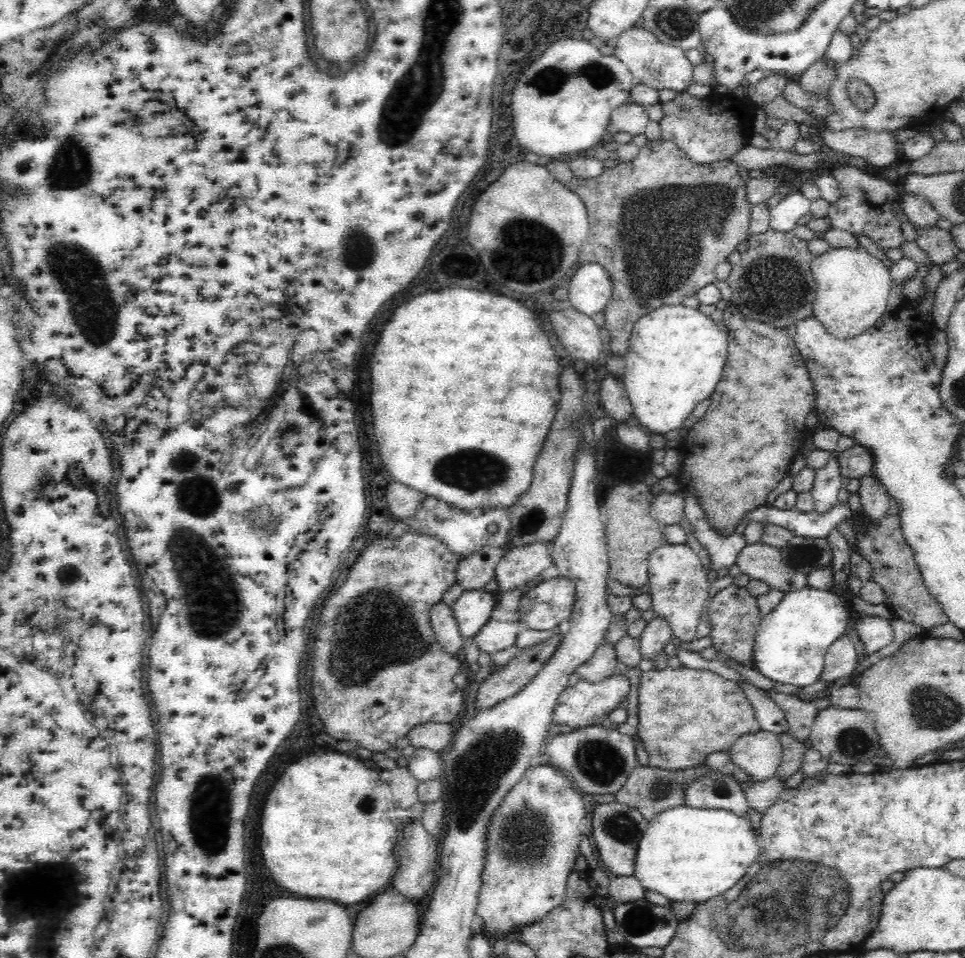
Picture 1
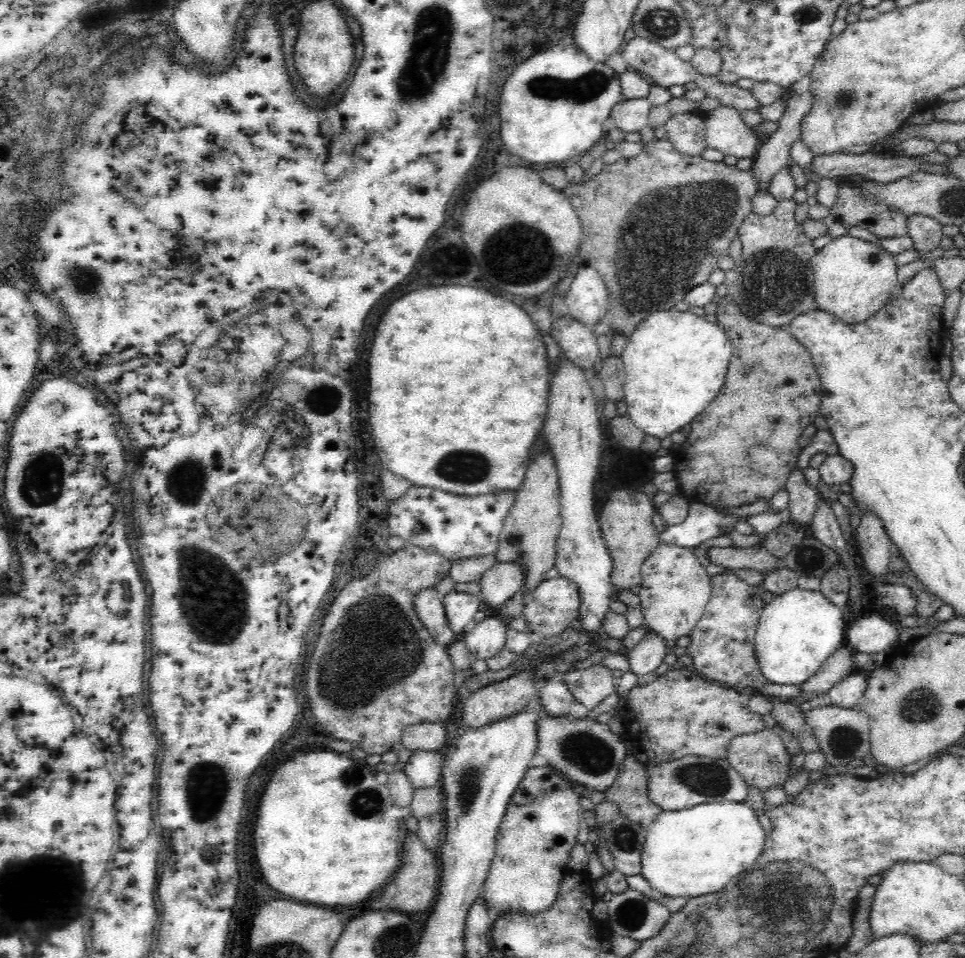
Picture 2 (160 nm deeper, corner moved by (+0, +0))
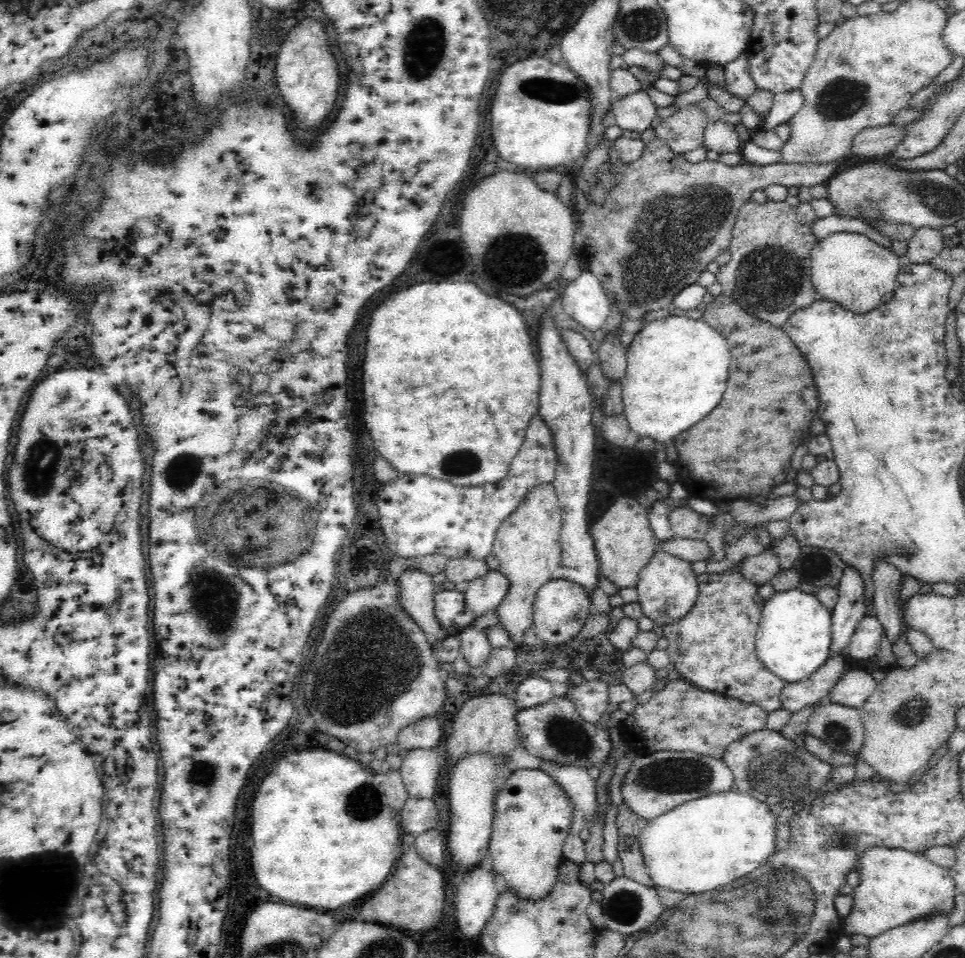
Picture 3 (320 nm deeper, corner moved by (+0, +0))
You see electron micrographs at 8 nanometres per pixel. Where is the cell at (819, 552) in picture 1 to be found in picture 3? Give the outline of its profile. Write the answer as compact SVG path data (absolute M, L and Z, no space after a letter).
M804 545L793 569L798 571L801 582L807 582L822 588L838 588L845 562L840 555L827 548Z

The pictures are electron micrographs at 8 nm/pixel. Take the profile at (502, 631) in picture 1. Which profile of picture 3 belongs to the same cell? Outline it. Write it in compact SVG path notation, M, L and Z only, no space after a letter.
M466 626L457 631L464 660L468 663L470 669L481 667L488 660L488 654L490 654L492 648L488 643L484 629Z

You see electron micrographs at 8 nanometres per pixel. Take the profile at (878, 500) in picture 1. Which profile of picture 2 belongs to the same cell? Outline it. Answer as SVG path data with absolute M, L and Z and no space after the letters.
M866 513L861 518L856 544L861 566L871 578L880 578L891 570L892 544L880 517Z

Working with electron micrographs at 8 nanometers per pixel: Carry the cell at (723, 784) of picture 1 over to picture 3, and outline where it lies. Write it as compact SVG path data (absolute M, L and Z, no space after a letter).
M662 750L647 752L634 759L620 780L622 805L626 804L633 814L650 821L673 810L674 807L708 796L714 792L726 792L733 788L732 771L722 759L696 754L692 751Z

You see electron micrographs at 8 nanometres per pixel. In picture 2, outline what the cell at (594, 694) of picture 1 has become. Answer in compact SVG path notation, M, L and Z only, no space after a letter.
M552 676L544 678L544 686L536 692L536 697L544 707L544 712L550 716L568 714L568 709L575 701L568 687L563 682L554 681Z

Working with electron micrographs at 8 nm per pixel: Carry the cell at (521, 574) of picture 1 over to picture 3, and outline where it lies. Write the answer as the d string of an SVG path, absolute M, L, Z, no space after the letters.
M489 570L484 576L471 580L464 593L465 609L479 617L495 610L508 592L508 579L502 573Z

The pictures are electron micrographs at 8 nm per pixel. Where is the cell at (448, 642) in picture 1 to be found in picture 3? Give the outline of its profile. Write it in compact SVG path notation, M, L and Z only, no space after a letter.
M405 569L396 580L401 607L416 621L426 640L437 646L451 630L445 629L434 616L434 594L438 589L432 577L418 569Z

